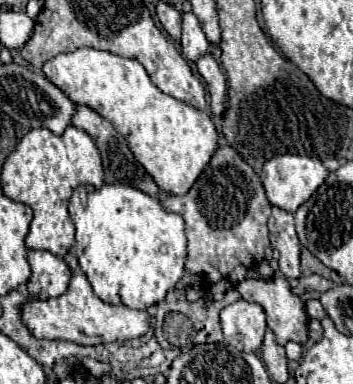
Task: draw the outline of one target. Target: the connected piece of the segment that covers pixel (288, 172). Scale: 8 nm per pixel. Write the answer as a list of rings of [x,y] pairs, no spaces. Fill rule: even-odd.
[[[283,154],[267,160],[261,170],[261,180],[267,192],[267,198],[271,206],[283,208],[287,212],[295,212],[327,178],[327,168],[309,156],[297,156],[297,154]]]

